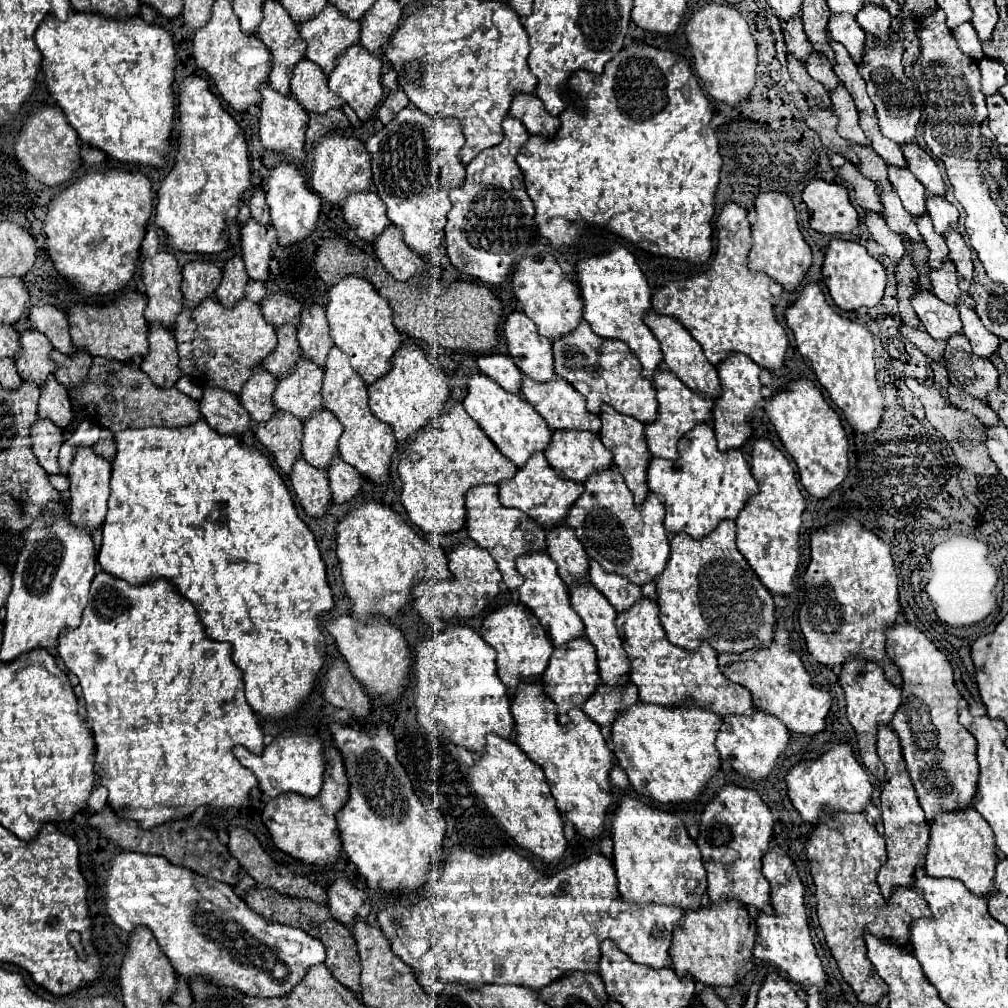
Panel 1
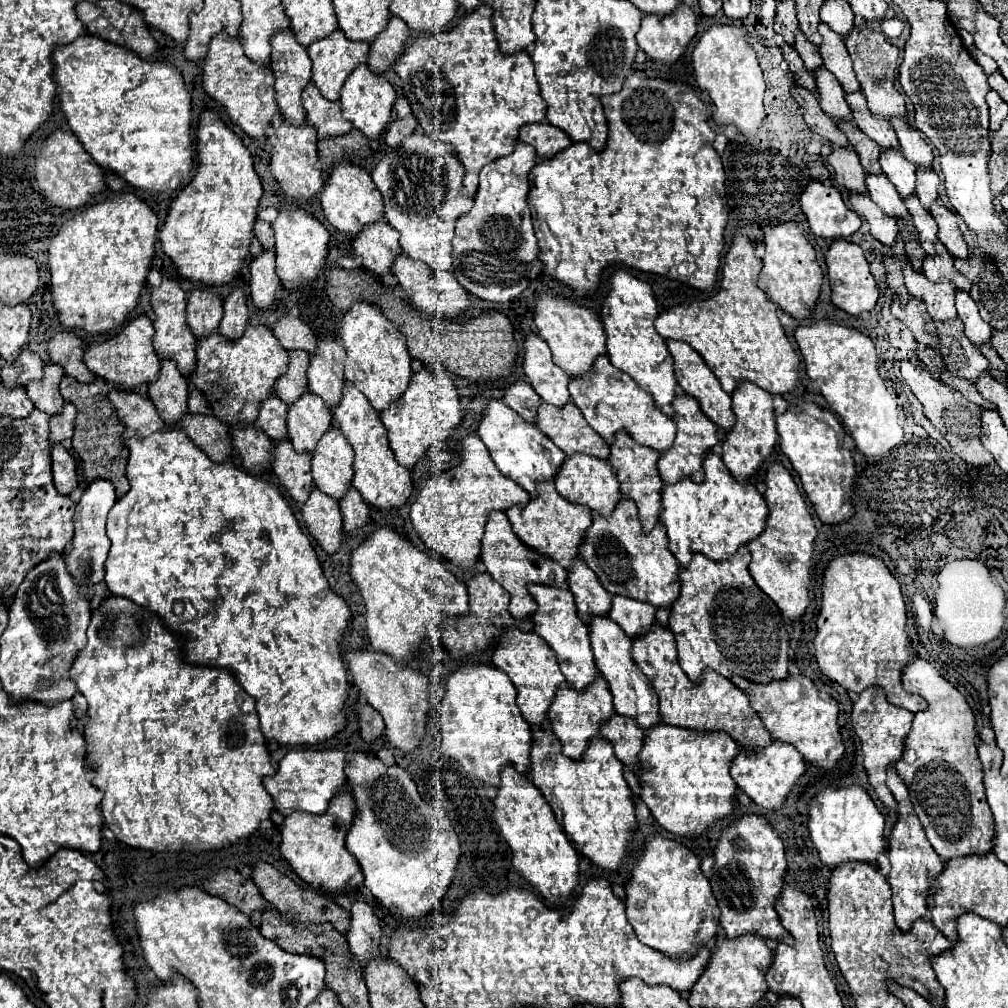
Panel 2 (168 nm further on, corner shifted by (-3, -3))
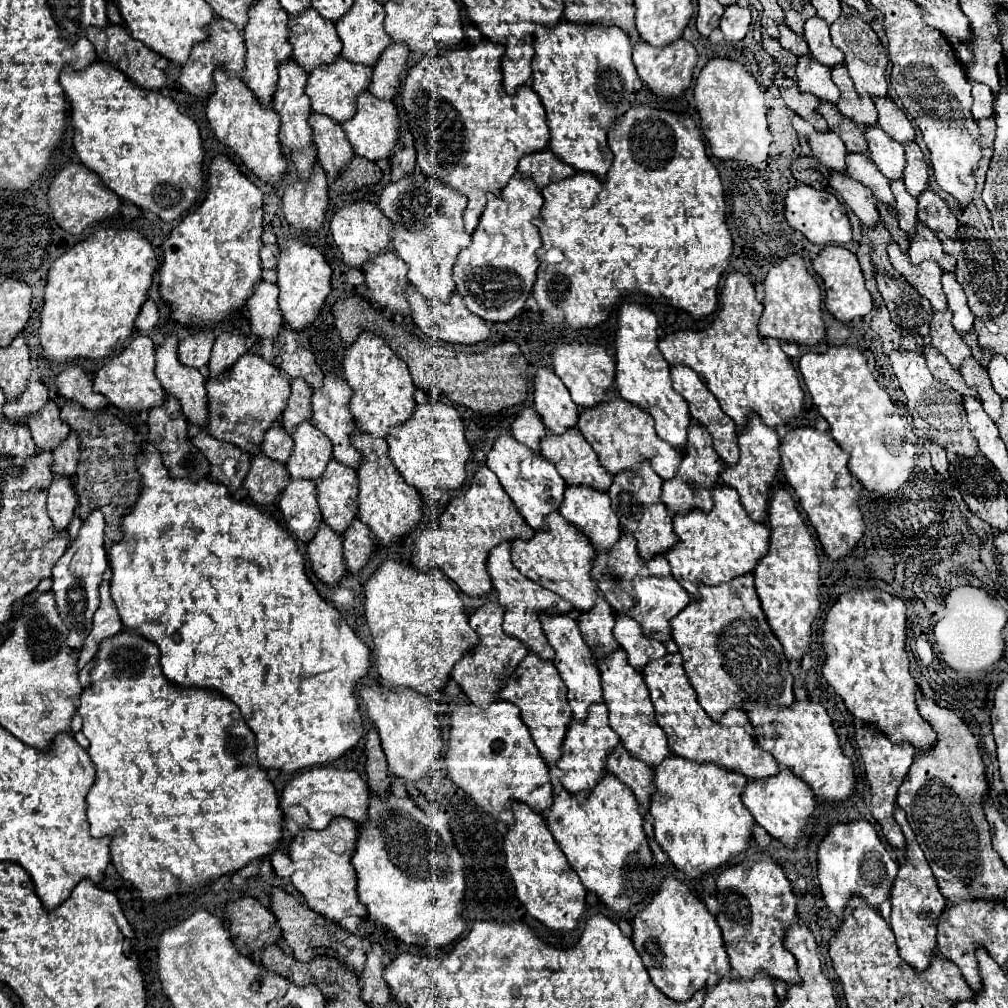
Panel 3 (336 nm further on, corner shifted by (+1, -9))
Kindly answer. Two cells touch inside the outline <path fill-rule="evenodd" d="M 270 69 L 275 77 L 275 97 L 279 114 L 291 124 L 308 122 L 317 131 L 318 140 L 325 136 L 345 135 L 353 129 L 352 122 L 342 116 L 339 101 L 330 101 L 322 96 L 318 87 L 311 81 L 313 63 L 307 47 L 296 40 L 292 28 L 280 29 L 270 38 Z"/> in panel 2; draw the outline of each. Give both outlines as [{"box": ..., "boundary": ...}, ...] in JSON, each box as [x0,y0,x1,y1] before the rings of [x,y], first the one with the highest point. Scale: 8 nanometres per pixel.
[{"box":[270,28,313,124],"boundary":[[[292,28],[280,29],[270,38],[271,54],[270,69],[275,77],[275,97],[279,108],[279,114],[291,124],[303,124],[306,122],[306,113],[302,102],[302,91],[310,82],[313,63],[308,55],[307,47],[303,47],[296,40]]]},{"box":[301,80,353,140],"boundary":[[[311,80],[304,87],[301,97],[306,122],[316,129],[318,140],[325,136],[345,135],[353,129],[352,122],[342,116],[339,101],[326,99]]]}]

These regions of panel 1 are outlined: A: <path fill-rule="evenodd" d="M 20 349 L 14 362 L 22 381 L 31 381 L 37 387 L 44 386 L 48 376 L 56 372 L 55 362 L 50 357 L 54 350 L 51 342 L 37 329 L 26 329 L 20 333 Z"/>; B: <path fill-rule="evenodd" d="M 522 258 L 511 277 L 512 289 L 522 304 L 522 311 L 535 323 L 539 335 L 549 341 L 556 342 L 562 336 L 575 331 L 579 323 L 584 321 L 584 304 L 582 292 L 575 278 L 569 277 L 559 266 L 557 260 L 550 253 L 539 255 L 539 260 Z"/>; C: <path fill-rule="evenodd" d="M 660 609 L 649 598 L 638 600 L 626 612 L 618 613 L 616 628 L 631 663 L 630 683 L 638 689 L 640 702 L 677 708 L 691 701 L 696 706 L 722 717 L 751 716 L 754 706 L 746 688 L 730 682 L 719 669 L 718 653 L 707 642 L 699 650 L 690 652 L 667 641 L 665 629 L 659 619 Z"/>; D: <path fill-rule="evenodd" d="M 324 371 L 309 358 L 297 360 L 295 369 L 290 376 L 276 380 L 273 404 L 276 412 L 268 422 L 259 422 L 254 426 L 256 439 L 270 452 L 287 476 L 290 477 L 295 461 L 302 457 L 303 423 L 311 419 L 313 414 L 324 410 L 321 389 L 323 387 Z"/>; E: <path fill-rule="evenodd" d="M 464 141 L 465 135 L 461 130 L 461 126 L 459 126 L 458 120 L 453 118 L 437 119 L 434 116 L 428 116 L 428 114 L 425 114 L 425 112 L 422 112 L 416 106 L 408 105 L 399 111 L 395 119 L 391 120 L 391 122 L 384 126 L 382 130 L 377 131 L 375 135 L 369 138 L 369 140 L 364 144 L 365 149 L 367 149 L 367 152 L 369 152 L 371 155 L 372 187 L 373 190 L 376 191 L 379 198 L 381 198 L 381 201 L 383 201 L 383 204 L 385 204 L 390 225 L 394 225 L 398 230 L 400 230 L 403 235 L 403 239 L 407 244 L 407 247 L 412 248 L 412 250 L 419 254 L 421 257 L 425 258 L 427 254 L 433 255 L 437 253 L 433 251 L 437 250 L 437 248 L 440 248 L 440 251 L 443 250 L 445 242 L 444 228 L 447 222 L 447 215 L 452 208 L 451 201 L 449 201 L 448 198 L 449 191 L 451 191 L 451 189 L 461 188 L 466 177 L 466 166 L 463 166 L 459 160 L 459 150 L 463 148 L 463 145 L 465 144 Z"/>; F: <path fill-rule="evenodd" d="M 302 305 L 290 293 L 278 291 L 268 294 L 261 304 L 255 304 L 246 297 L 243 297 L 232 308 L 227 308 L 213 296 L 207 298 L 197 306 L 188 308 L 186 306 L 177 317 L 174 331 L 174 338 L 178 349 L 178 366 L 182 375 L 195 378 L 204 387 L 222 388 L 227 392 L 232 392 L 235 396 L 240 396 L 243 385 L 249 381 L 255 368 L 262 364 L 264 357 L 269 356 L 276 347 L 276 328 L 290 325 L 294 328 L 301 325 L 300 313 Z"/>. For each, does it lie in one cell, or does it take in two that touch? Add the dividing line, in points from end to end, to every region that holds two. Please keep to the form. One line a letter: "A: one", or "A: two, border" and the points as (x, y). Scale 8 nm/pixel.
A: one
B: one
C: one
D: two, border (276, 409), (292, 413), (302, 423)
E: one
F: two, border (260, 304), (262, 316), (275, 328)

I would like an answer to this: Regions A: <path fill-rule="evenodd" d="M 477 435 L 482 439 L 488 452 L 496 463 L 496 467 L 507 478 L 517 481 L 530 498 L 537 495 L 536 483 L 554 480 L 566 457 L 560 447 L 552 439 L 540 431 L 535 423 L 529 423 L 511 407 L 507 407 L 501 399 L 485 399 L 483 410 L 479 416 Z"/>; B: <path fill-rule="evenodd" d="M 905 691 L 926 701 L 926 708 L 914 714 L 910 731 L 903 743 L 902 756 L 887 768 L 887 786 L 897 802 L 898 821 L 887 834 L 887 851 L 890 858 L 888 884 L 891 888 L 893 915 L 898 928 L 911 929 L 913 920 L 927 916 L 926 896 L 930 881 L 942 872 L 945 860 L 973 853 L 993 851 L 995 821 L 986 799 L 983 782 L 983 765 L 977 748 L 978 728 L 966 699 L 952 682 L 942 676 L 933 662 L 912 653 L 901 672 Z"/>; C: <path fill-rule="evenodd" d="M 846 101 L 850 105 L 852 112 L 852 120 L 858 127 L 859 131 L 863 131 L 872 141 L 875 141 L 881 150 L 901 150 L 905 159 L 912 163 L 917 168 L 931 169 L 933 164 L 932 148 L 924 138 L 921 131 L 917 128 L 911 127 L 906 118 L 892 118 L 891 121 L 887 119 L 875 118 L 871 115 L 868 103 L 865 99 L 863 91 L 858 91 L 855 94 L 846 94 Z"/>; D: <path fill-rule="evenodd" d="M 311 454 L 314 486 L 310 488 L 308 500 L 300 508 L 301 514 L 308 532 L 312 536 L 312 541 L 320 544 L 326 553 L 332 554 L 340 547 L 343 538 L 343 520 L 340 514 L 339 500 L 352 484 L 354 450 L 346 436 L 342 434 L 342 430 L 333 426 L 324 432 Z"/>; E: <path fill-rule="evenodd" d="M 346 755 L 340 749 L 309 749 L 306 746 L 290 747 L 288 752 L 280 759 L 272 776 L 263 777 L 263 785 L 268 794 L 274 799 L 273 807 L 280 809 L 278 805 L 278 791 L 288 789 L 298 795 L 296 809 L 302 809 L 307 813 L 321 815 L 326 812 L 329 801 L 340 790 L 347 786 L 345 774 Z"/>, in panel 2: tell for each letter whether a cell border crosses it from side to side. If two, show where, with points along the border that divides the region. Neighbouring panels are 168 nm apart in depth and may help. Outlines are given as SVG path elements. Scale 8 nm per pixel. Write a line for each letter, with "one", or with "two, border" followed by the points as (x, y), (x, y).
A: one
B: two, border (894, 764), (893, 767), (907, 788), (913, 811), (921, 822), (927, 840), (944, 862)
C: two, border (889, 121), (895, 135), (901, 149)
D: two, border (314, 486), (317, 486), (338, 500)
E: one

